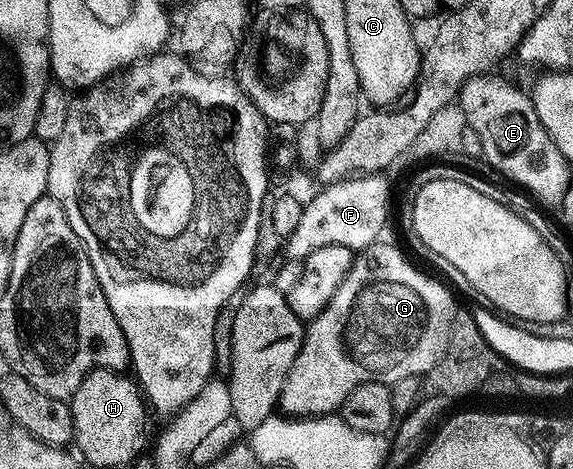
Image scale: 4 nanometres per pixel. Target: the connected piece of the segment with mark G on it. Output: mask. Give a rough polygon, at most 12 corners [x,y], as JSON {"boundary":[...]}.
{"boundary":[[395,244],[308,320],[288,416],[443,357],[454,293]]}

